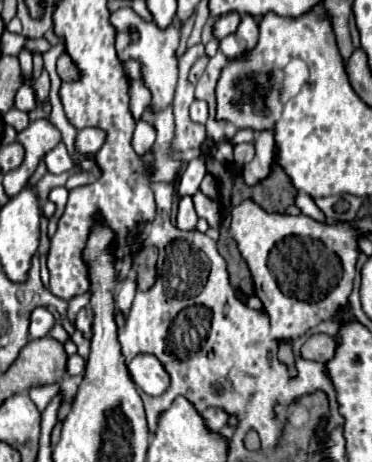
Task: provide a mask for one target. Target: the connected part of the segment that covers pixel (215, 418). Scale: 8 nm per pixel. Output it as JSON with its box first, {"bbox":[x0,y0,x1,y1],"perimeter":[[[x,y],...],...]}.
{"bbox":[203,407,229,431],"perimeter":[[[209,407],[203,411],[203,419],[211,431],[221,431],[221,427],[227,423],[229,415],[221,407]]]}

